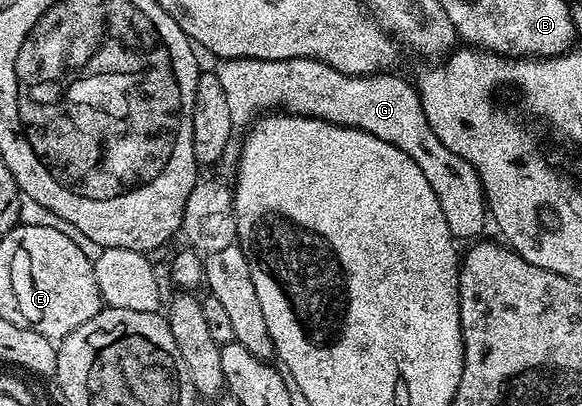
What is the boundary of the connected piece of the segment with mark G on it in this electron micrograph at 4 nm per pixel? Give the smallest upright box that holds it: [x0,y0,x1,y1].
[216,59,488,240]

